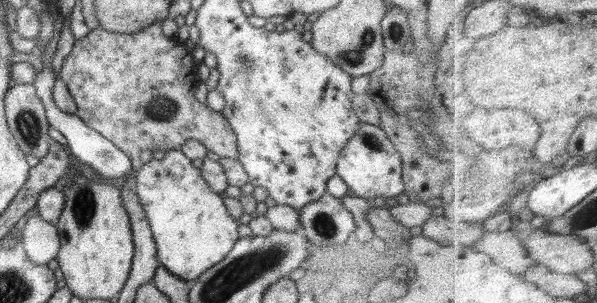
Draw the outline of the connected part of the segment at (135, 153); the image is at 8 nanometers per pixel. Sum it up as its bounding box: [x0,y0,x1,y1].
[59,21,238,171]

